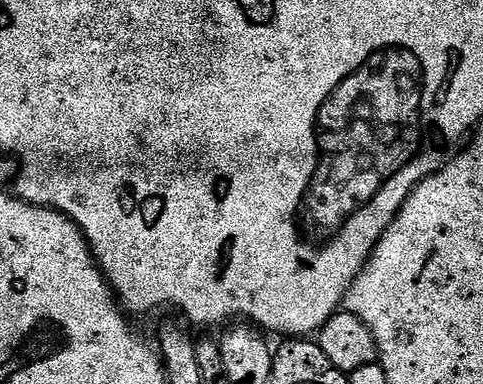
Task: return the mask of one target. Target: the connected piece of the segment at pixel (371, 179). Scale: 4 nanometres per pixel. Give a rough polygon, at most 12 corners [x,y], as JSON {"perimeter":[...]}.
{"perimeter":[[374,46],[314,110],[294,238],[322,254],[438,138],[426,62]]}

